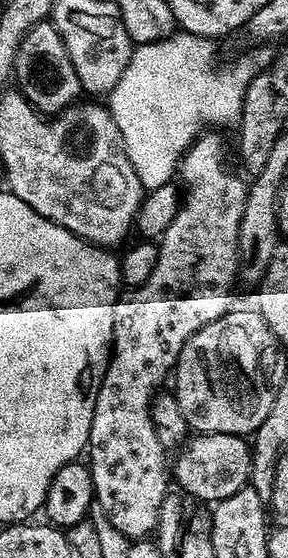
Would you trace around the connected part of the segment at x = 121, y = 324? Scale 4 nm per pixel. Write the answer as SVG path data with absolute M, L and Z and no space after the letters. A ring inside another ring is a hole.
M207 130L194 139L178 162L176 176L179 181L182 179L181 187L184 191L180 196L178 213L160 237L156 270L152 270L148 282L119 295L114 304L114 339L110 364L96 394L88 463L94 483L94 498L97 507L102 507L106 515L105 523L120 530L129 540L145 539L159 527L162 503L166 500L168 452L160 446L160 438L156 438L156 426L152 426L150 417L150 403L165 385L162 383L165 380L167 383L173 373L174 365L180 358L180 350L184 350L184 342L188 342L196 330L208 326L208 322L216 322L216 318L231 311L230 291L240 272L238 231L240 218L244 214L248 184L226 165L226 144L214 132L217 131Z

